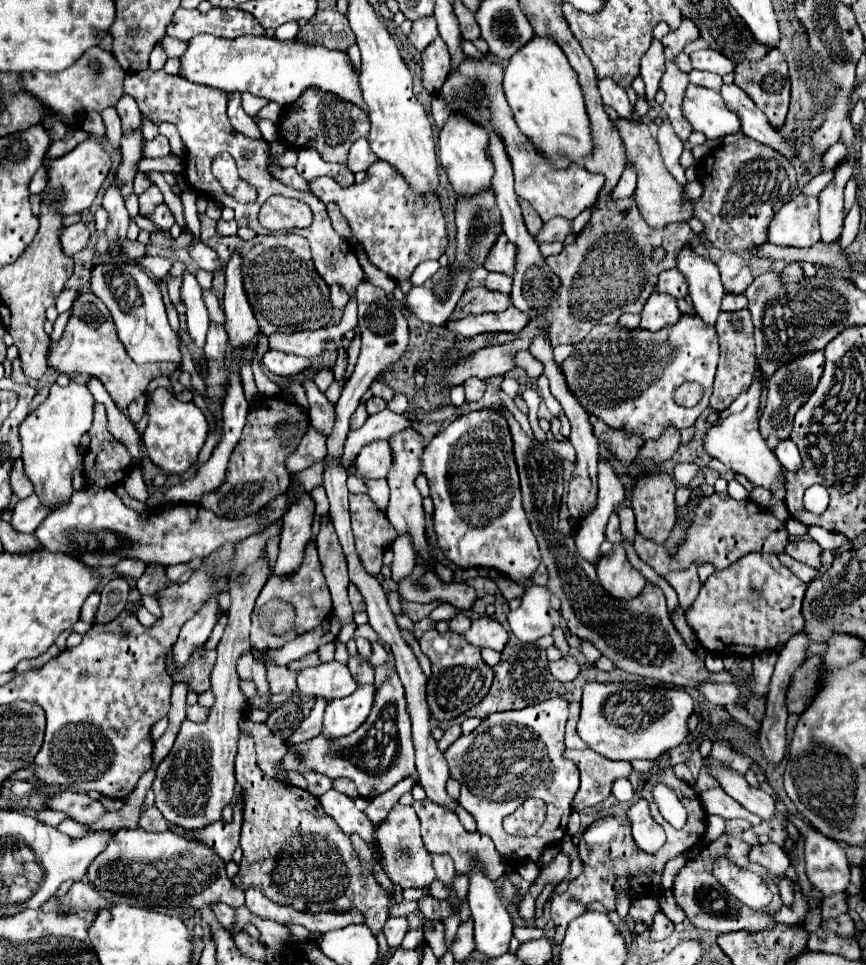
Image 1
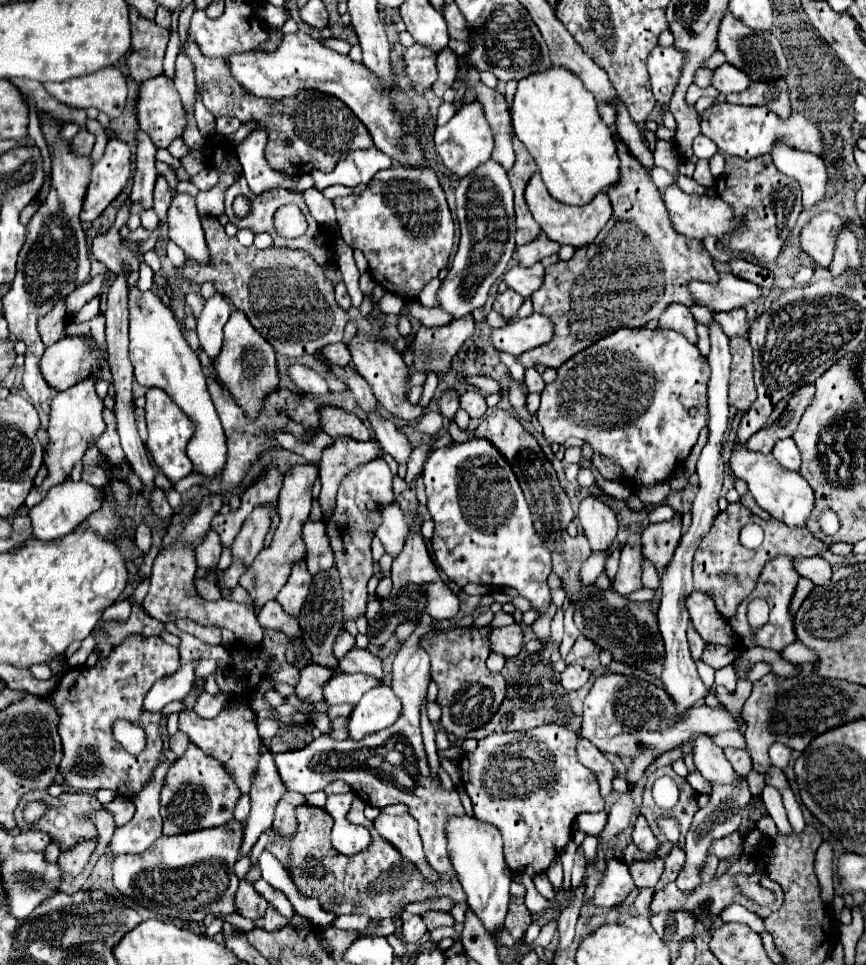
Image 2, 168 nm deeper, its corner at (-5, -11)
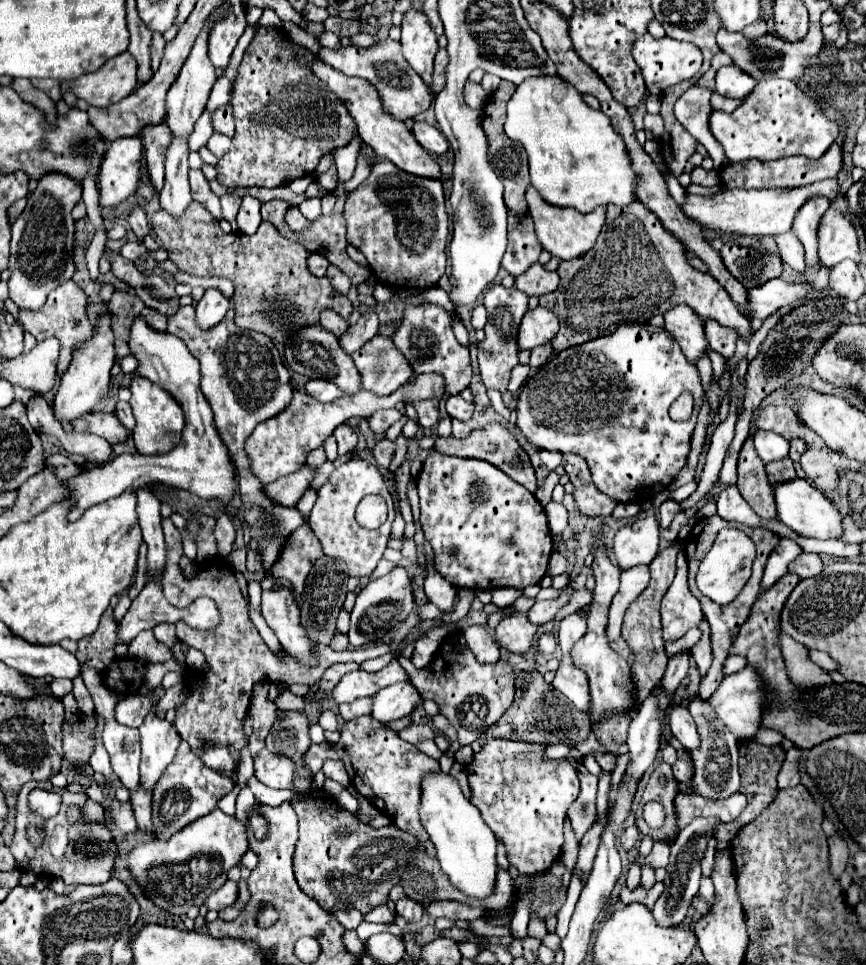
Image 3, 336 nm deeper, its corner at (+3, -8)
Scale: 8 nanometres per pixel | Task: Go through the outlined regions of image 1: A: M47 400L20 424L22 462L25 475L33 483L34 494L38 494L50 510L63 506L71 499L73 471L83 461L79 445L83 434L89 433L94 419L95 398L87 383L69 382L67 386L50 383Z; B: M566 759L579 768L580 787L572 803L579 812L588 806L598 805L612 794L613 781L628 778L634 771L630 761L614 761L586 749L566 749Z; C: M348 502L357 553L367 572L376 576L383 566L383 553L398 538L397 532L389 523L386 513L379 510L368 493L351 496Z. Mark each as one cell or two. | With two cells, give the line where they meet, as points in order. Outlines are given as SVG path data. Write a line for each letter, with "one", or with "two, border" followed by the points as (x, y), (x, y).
A: one
B: one
C: one

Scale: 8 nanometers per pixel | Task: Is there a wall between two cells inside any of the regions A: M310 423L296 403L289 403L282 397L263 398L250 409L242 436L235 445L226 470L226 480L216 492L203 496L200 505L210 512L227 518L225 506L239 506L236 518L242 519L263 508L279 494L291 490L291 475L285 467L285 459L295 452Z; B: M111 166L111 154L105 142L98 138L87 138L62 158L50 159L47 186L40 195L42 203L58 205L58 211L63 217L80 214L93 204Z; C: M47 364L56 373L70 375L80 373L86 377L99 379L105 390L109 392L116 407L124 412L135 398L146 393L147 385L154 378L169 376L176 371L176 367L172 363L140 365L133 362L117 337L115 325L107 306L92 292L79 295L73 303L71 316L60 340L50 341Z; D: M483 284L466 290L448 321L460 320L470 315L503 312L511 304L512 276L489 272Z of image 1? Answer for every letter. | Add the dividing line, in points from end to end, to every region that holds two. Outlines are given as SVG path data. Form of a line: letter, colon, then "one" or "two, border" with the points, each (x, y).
A: one
B: one
C: one
D: two, border (483, 285), (493, 291), (500, 291), (509, 295)

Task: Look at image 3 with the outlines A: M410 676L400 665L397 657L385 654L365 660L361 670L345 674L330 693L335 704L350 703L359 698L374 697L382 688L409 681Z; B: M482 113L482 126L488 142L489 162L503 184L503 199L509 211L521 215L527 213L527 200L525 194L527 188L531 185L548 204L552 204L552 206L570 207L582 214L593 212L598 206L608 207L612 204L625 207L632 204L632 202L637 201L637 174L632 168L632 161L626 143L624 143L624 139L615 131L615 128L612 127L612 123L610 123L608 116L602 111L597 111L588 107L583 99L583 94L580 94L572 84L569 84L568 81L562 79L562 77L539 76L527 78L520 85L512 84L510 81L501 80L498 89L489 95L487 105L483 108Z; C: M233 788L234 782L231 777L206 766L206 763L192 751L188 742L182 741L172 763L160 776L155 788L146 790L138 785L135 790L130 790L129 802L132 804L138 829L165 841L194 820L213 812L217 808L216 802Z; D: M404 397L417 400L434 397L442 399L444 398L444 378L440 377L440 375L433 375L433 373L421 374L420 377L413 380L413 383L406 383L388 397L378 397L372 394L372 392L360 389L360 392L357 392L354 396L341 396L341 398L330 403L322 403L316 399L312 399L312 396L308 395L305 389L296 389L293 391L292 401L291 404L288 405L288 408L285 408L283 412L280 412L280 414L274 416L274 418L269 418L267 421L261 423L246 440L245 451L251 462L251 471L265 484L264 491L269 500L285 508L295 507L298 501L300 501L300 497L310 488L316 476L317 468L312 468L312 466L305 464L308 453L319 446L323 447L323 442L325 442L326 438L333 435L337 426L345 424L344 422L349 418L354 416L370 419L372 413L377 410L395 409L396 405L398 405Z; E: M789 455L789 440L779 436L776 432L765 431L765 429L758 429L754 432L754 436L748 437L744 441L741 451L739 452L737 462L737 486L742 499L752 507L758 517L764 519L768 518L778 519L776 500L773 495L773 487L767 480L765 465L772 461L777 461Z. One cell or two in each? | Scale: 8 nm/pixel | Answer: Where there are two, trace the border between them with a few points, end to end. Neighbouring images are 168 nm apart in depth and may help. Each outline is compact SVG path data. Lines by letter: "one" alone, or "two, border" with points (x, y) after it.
A: two, border (393, 657), (377, 671), (361, 670)
B: two, border (517, 85), (507, 100), (503, 127), (507, 137), (518, 143), (526, 153), (531, 184)
C: two, border (152, 790), (151, 821), (153, 833)
D: two, border (304, 465), (284, 475), (265, 485)
E: two, border (751, 437), (753, 448), (764, 465)

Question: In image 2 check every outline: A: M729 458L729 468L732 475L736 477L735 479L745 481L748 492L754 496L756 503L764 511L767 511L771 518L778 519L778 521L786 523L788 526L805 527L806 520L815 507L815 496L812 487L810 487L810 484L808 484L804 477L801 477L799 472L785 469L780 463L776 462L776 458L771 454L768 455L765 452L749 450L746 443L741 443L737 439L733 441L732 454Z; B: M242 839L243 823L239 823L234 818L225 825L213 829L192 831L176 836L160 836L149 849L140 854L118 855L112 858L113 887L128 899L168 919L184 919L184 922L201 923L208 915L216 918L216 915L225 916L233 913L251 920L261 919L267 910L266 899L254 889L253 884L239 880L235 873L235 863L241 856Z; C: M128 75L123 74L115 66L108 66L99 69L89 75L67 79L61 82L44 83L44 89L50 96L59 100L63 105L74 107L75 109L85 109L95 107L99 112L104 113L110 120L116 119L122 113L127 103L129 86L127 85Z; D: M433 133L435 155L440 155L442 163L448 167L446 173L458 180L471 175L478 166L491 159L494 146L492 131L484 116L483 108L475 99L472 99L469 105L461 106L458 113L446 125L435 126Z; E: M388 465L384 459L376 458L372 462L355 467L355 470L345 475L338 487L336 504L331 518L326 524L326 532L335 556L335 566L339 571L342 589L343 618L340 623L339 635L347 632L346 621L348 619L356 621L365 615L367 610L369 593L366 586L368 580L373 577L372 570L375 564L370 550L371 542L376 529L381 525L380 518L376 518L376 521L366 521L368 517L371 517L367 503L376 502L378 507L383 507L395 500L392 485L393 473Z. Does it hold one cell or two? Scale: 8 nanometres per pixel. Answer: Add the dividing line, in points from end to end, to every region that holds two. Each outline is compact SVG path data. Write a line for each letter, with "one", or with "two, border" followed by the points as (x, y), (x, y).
A: one
B: two, border (239, 880), (234, 894), (235, 909), (238, 913)
C: one
D: one
E: one

